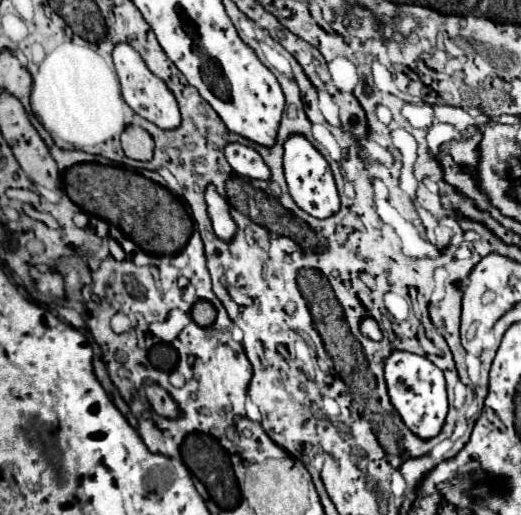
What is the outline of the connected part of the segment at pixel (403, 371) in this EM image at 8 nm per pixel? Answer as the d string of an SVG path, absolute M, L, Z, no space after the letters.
M393 352L385 360L385 380L391 404L401 414L407 428L423 440L437 436L447 416L447 390L443 372L423 356L411 352Z

